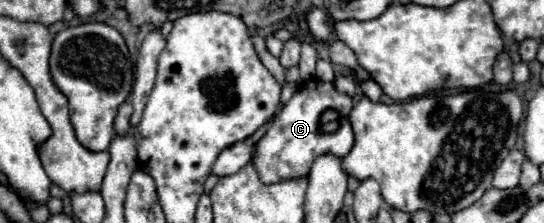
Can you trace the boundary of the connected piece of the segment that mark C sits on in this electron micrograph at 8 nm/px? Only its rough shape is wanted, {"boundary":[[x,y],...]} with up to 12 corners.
{"boundary":[[302,86],[254,144],[262,184],[354,146],[354,100]]}

